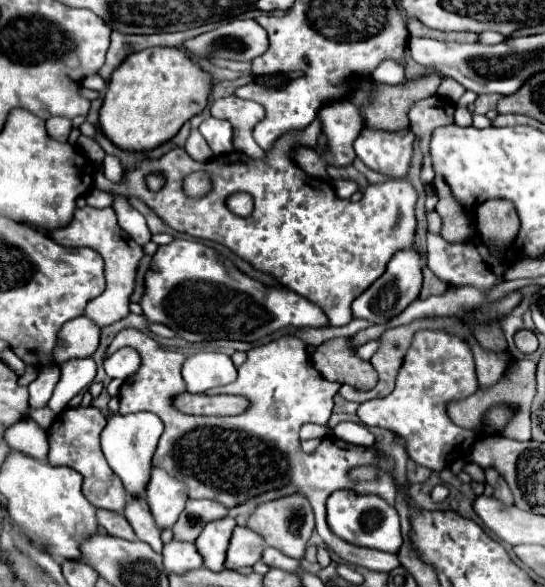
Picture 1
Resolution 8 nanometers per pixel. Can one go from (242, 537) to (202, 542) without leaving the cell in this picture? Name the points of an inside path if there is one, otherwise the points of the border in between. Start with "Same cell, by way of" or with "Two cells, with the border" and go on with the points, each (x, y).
Two cells, with the border (224, 570), (226, 552), (233, 531), (235, 530), (235, 527), (238, 526)

